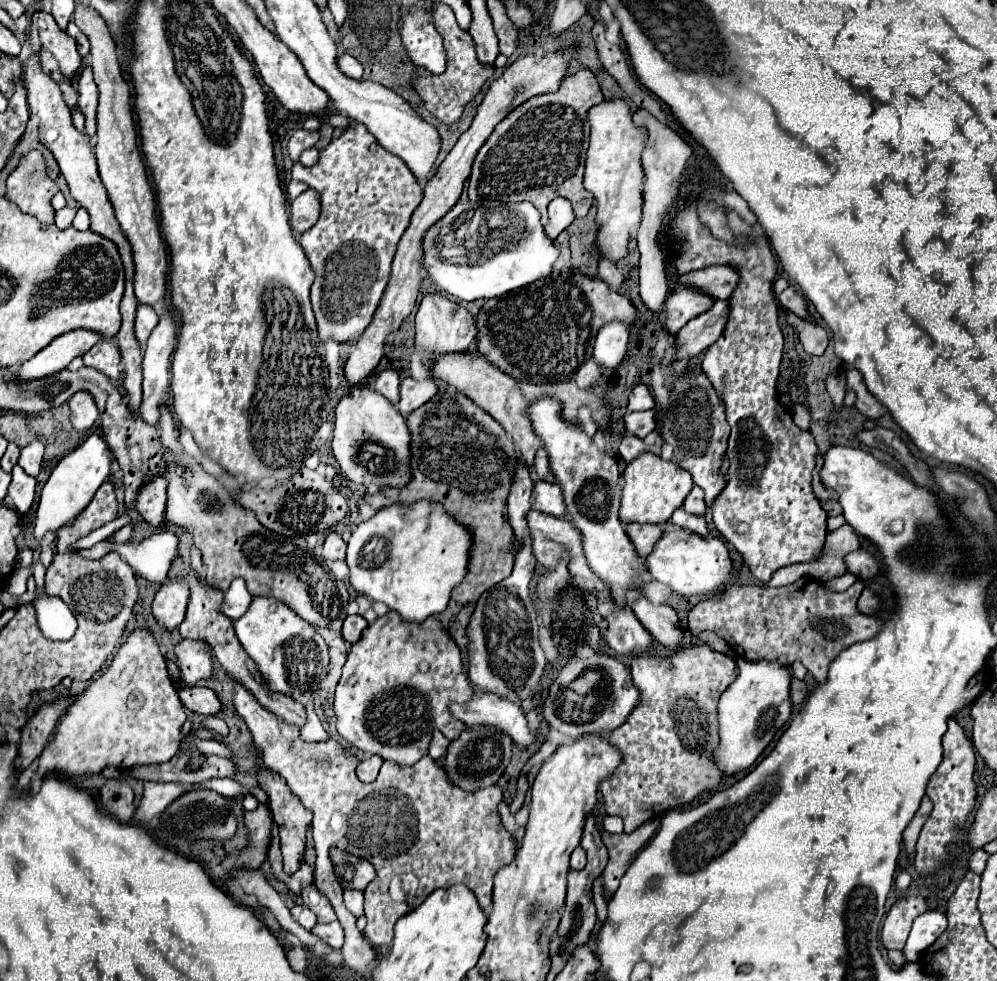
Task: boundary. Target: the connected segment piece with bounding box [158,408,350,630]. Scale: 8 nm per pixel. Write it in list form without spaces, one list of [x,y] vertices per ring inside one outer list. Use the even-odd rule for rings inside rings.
[[[164,408],[162,418],[160,418],[160,442],[164,446],[164,456],[172,460],[172,464],[168,466],[168,508],[166,508],[166,520],[178,524],[180,528],[186,528],[188,534],[192,536],[196,548],[202,552],[202,560],[206,566],[206,580],[208,584],[220,588],[222,592],[226,592],[226,588],[230,586],[230,582],[234,578],[244,578],[248,584],[248,592],[252,596],[272,596],[282,600],[284,604],[288,604],[298,616],[302,616],[306,622],[314,624],[314,626],[326,626],[332,630],[340,630],[342,622],[346,618],[346,606],[348,606],[348,588],[342,580],[336,580],[334,574],[330,572],[330,568],[326,566],[326,562],[316,556],[304,538],[286,538],[282,534],[276,534],[268,528],[264,528],[256,514],[252,510],[244,510],[234,502],[234,496],[224,490],[224,486],[220,486],[220,482],[214,476],[208,476],[198,462],[194,462],[188,454],[182,452],[178,440],[176,440],[176,426],[174,426],[174,418],[170,414],[168,408]],[[178,468],[186,468],[188,476],[180,476]]]

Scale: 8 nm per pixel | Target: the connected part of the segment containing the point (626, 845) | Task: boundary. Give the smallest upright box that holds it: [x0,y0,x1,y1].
[594,820,660,924]

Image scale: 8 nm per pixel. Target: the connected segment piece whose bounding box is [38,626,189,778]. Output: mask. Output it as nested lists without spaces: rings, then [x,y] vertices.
[[[134,628],[134,632],[120,646],[114,660],[108,668],[90,682],[90,686],[70,704],[68,712],[62,716],[54,742],[44,748],[38,758],[38,776],[60,774],[60,776],[82,776],[98,774],[104,766],[112,764],[116,768],[134,768],[140,764],[162,764],[168,762],[180,748],[180,742],[189,734],[182,733],[182,724],[186,722],[184,706],[178,698],[176,688],[166,670],[166,660],[158,650],[158,644],[148,628]]]

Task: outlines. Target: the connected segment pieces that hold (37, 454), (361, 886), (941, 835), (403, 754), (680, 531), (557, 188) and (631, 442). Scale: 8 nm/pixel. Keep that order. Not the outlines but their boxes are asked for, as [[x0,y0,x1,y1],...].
[[18,440,44,476],[342,858,376,890],[916,718,976,874],[334,612,474,766],[646,526,732,596],[468,70,604,224],[620,436,660,462]]

